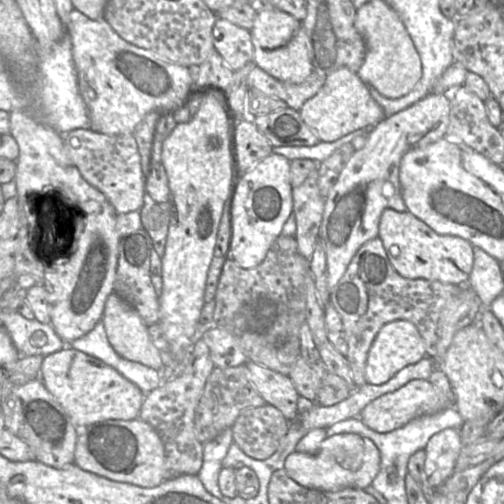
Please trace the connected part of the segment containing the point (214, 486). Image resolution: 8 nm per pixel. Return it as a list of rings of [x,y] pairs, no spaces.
[[[231,429],[225,430],[214,440],[205,443],[203,446],[203,463],[197,474],[204,488],[220,500],[224,500],[224,496],[218,486],[219,473],[223,468],[223,459],[232,443]]]

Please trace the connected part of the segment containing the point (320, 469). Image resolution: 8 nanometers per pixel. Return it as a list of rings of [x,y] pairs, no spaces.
[[[340,433],[327,436],[313,450],[293,452],[286,458],[283,469],[297,484],[309,489],[365,489],[378,474],[380,461],[379,449],[372,440],[355,433]]]

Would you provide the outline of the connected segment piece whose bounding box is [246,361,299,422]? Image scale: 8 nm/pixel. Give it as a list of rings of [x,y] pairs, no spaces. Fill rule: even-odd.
[[[251,361],[246,366],[253,386],[266,403],[277,408],[289,422],[296,419],[299,394],[290,376]]]

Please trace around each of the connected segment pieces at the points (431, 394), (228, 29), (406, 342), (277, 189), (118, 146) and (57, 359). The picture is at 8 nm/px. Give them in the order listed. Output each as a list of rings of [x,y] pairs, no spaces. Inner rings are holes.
[[[413,380],[396,391],[386,393],[371,401],[360,413],[359,418],[376,432],[386,433],[403,427],[412,419],[437,413],[450,405],[445,404],[429,380]]]
[[[218,17],[213,26],[212,36],[214,50],[233,71],[252,62],[254,48],[249,30]]]
[[[395,320],[385,324],[376,335],[366,361],[367,383],[381,385],[410,364],[415,364],[426,356],[424,341],[417,327],[406,320]]]
[[[272,153],[255,164],[236,182],[231,206],[231,241],[226,258],[244,269],[257,267],[270,246],[281,235],[283,226],[293,212],[290,161]]]
[[[75,129],[62,136],[68,155],[82,177],[104,194],[117,214],[140,210],[144,202],[145,175],[133,134],[107,135]]]
[[[67,345],[64,349],[44,357],[38,379],[79,429],[107,420],[139,418],[146,396],[139,387],[111,366]]]

